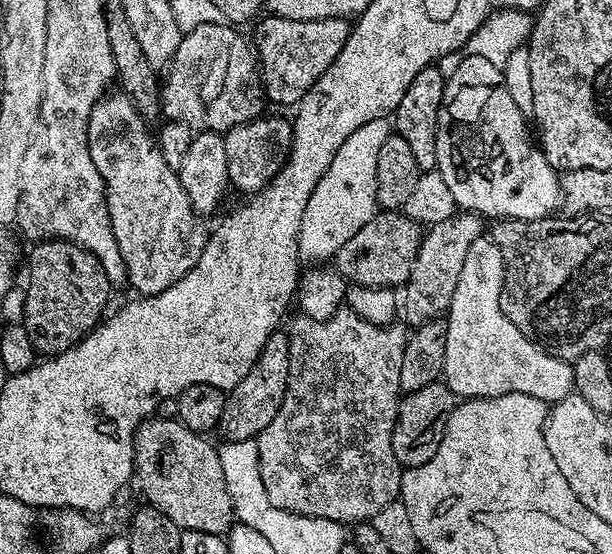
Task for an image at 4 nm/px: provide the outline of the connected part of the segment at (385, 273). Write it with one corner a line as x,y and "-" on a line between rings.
382,209
345,242
334,258
334,267
352,285
390,289
402,287
415,266
422,233
422,227
401,210

